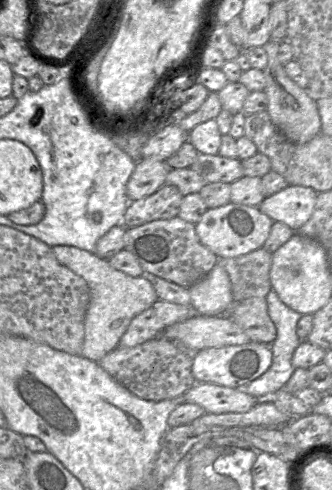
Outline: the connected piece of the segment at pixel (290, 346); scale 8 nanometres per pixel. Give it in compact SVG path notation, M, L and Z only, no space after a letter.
M273 289L269 291L265 298L267 301L268 314L277 330L276 339L270 345L272 352L272 364L269 369L264 372L260 377L251 381L245 387L239 387L246 393L257 398L258 400L267 400L266 398L271 397L278 390L285 387L285 384L296 369L292 365L293 353L302 342L300 341L296 333L297 323L302 314L296 312L295 310L288 307L284 302L282 302L278 294Z

